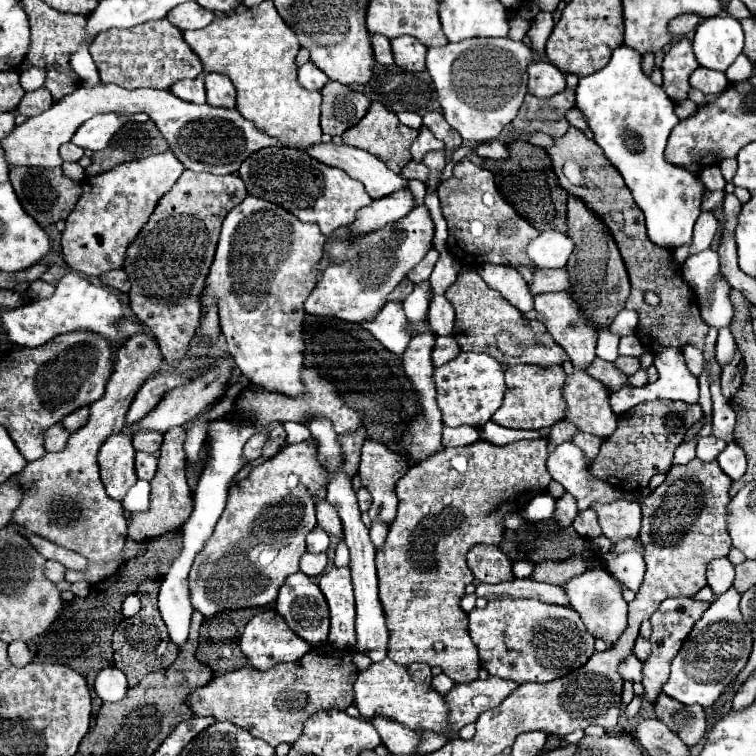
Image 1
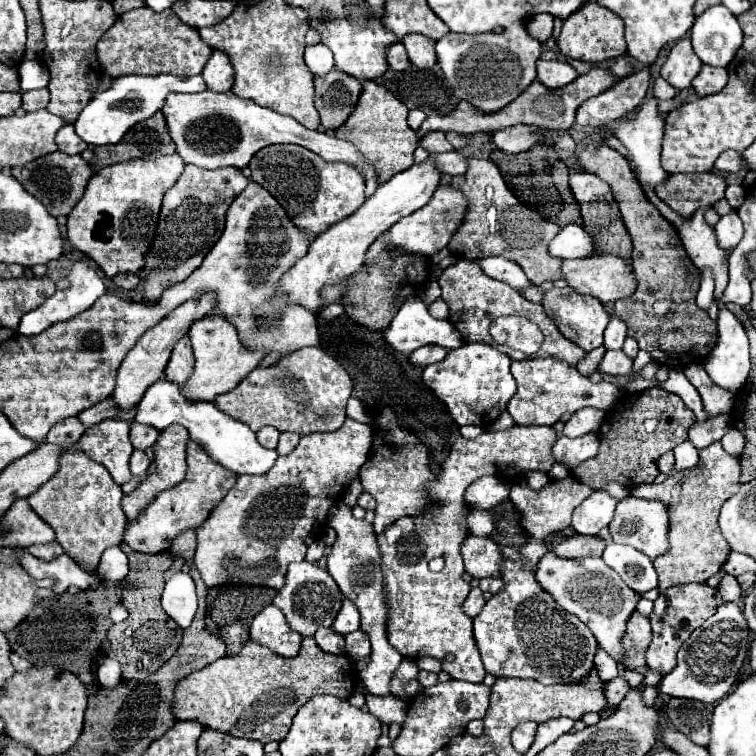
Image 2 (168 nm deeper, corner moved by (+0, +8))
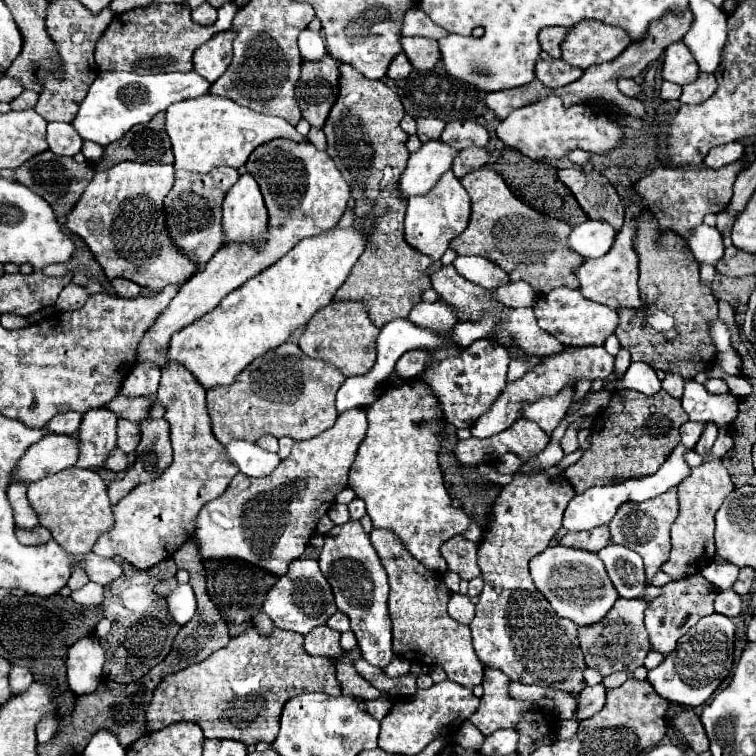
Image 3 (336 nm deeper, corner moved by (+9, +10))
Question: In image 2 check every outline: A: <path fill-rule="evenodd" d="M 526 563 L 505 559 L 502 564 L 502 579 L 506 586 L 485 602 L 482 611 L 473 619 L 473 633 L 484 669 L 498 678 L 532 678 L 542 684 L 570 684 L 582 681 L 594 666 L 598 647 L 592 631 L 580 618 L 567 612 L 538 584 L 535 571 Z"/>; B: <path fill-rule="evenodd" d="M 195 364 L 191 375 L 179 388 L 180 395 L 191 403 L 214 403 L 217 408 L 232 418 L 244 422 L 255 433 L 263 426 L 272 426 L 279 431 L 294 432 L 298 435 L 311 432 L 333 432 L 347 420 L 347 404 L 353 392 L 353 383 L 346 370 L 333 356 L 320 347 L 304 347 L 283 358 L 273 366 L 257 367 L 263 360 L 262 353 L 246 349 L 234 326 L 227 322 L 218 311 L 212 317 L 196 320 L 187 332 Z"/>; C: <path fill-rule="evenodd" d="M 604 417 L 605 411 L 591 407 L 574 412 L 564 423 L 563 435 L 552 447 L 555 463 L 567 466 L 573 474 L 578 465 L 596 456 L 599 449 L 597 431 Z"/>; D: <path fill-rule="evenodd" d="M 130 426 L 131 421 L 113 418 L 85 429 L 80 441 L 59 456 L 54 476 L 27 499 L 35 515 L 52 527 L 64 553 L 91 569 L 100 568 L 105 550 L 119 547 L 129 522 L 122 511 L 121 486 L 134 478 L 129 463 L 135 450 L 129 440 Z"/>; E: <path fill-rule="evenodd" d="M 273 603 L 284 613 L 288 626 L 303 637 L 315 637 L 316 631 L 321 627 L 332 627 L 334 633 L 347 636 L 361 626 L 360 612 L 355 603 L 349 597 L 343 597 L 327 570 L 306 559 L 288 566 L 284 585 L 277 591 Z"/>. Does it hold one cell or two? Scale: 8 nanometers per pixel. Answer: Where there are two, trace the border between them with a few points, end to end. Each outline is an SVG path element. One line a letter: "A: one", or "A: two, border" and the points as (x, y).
A: one
B: two, border (256, 368), (252, 369), (234, 387), (220, 394), (213, 402)
C: two, border (596, 433), (589, 432), (577, 437), (562, 435)
D: two, border (74, 445), (96, 460), (120, 486)
E: two, border (343, 597), (337, 612), (331, 626)

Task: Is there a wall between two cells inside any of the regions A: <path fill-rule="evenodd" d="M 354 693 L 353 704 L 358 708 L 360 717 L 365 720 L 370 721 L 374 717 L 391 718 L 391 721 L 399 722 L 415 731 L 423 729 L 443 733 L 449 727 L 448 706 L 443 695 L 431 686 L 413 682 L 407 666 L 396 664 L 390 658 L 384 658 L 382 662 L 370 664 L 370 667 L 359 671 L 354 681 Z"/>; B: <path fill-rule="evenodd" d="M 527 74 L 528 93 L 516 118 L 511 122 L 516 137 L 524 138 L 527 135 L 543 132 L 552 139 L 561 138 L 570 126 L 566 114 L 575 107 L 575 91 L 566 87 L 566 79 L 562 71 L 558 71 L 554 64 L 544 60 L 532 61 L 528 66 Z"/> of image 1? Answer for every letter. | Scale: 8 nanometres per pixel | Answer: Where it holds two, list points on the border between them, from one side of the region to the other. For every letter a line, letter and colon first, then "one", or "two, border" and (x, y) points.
A: one
B: two, border (566, 88), (549, 97), (539, 97), (528, 93)

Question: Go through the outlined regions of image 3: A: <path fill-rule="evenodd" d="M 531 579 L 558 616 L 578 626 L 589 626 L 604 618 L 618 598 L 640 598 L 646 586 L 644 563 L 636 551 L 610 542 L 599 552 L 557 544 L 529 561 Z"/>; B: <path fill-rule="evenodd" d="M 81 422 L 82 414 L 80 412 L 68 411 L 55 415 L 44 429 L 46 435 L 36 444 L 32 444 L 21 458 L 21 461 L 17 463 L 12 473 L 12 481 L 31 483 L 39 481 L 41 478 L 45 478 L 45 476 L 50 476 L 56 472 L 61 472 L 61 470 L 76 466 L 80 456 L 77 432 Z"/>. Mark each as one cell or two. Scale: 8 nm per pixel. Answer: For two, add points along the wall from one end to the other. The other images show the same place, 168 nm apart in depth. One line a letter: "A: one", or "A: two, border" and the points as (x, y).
A: two, border (597, 553), (607, 575), (619, 597)
B: two, border (46, 433), (61, 433), (76, 435)

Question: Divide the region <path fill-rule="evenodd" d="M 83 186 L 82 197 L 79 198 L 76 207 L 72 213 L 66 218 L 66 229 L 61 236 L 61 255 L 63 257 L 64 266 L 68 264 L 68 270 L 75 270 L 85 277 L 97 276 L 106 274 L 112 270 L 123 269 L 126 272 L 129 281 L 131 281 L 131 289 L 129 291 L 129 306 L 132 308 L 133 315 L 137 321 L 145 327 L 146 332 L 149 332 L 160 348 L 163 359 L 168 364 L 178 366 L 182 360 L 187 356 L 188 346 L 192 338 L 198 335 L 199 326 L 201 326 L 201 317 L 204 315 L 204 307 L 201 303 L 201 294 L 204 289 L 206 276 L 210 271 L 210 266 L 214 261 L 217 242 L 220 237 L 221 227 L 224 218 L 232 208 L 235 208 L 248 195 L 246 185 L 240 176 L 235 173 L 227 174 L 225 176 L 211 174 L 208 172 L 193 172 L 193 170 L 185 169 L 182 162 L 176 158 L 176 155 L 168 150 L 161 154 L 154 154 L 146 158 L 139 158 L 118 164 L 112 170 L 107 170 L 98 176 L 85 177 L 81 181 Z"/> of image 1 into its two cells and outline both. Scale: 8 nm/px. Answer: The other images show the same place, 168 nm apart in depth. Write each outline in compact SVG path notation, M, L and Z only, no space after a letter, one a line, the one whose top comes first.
M168 150L146 158L139 158L118 164L98 176L85 177L81 181L82 197L66 218L66 229L61 236L61 255L64 266L85 277L106 274L123 269L127 249L137 238L154 212L158 202L178 182L184 165Z
M184 169L178 182L162 196L148 222L127 249L123 270L131 281L129 306L137 321L155 339L163 359L168 364L178 366L187 356L190 341L198 335L201 317L204 315L201 294L214 261L224 218L246 198L246 195L246 185L235 173L222 176Z

